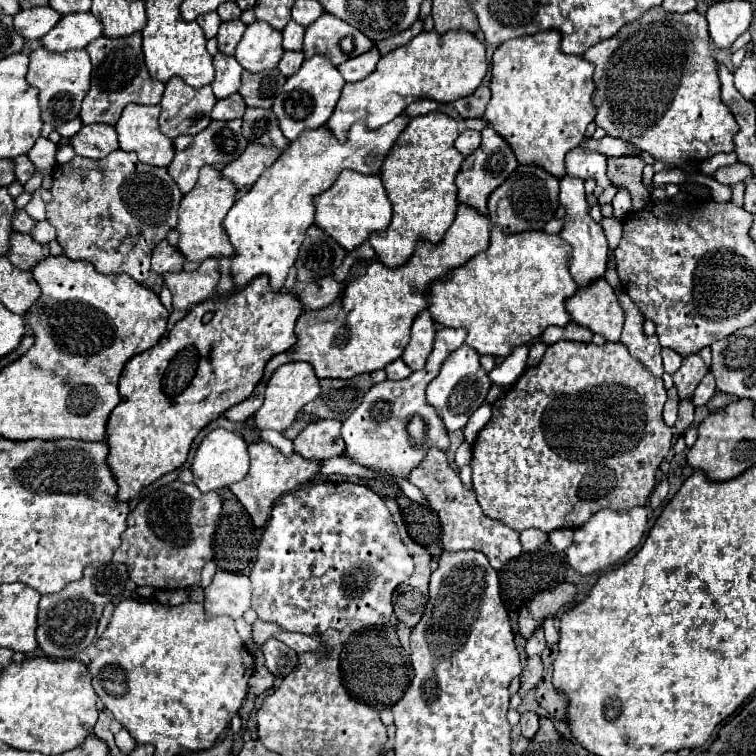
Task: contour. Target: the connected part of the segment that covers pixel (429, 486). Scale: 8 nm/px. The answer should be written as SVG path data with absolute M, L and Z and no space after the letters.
M430 448L426 460L412 470L410 482L426 494L432 510L438 514L442 522L444 550L480 550L496 570L502 570L512 558L520 556L518 534L500 524L500 520L484 516L482 508L476 502L474 492L462 486L458 470L448 462L444 452L440 452L438 448Z

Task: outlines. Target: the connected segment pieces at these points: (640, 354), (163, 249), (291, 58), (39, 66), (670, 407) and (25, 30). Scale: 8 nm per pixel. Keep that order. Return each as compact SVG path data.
M618 288L616 296L618 296L618 302L620 302L620 306L624 310L624 316L626 316L624 330L628 330L620 338L622 344L626 344L630 354L636 360L640 360L640 364L644 368L648 368L654 376L660 378L664 374L664 370L662 370L662 356L660 356L662 346L658 344L658 338L644 334L644 328L642 328L644 316L640 316L636 304L628 298L628 294Z
M162 240L152 252L152 272L156 274L166 274L166 272L178 274L182 272L182 264L184 264L184 258L166 240Z
M284 52L282 60L278 62L278 70L288 78L292 76L304 62L304 54L302 52Z
M36 48L30 54L30 68L28 68L28 84L40 90L40 108L42 108L42 122L54 124L56 128L62 126L66 120L74 120L80 116L82 100L90 90L90 58L86 50L68 50L68 52L48 52L46 48Z
M670 388L668 390L668 402L664 406L664 422L666 422L666 426L674 426L676 414L678 414L678 402L680 402L680 396L676 394L676 388Z
M50 6L30 8L30 10L20 10L18 14L14 14L14 28L18 36L30 42L30 40L38 40L46 36L58 20L60 20L60 14L52 10Z

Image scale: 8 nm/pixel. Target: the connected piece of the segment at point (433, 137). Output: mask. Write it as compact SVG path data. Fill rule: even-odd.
M428 112L424 116L414 118L398 136L392 150L384 158L380 176L384 188L392 202L392 222L384 232L372 232L370 244L384 262L384 266L400 266L404 264L414 250L414 244L420 240L440 242L454 222L456 206L458 206L458 190L456 190L456 174L464 162L464 156L454 148L454 140L460 134L460 124L442 114Z

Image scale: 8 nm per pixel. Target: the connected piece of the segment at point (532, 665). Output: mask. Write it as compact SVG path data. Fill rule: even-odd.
M538 656L526 658L526 666L524 666L524 672L522 672L522 676L520 676L520 682L522 682L522 686L520 686L520 690L518 690L518 696L520 696L520 698L524 698L524 696L528 694L528 690L536 688L536 684L538 684L540 678L542 678L542 672L544 672L544 668L542 668L542 662L540 662Z

